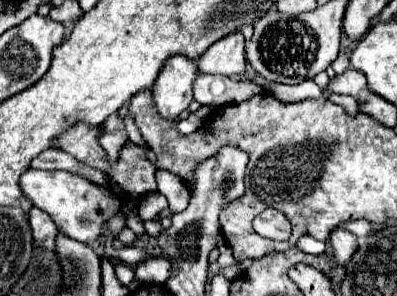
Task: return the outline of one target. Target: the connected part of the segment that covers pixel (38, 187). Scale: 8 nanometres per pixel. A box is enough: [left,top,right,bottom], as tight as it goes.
[21,169,119,243]

